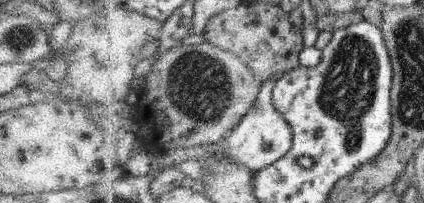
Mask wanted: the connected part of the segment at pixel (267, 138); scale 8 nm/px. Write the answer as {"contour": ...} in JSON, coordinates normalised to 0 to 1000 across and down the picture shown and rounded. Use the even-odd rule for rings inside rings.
{"contour":[[[634,394],[623,409],[616,463],[606,498],[606,532],[594,532],[578,581],[568,596],[564,626],[535,670],[531,700],[502,709],[493,759],[509,759],[517,773],[533,768],[540,798],[559,798],[583,818],[597,847],[618,842],[632,818],[658,798],[663,778],[677,768],[677,754],[691,729],[691,631],[677,601],[677,581],[653,542],[646,498],[646,443],[658,394]]]}

